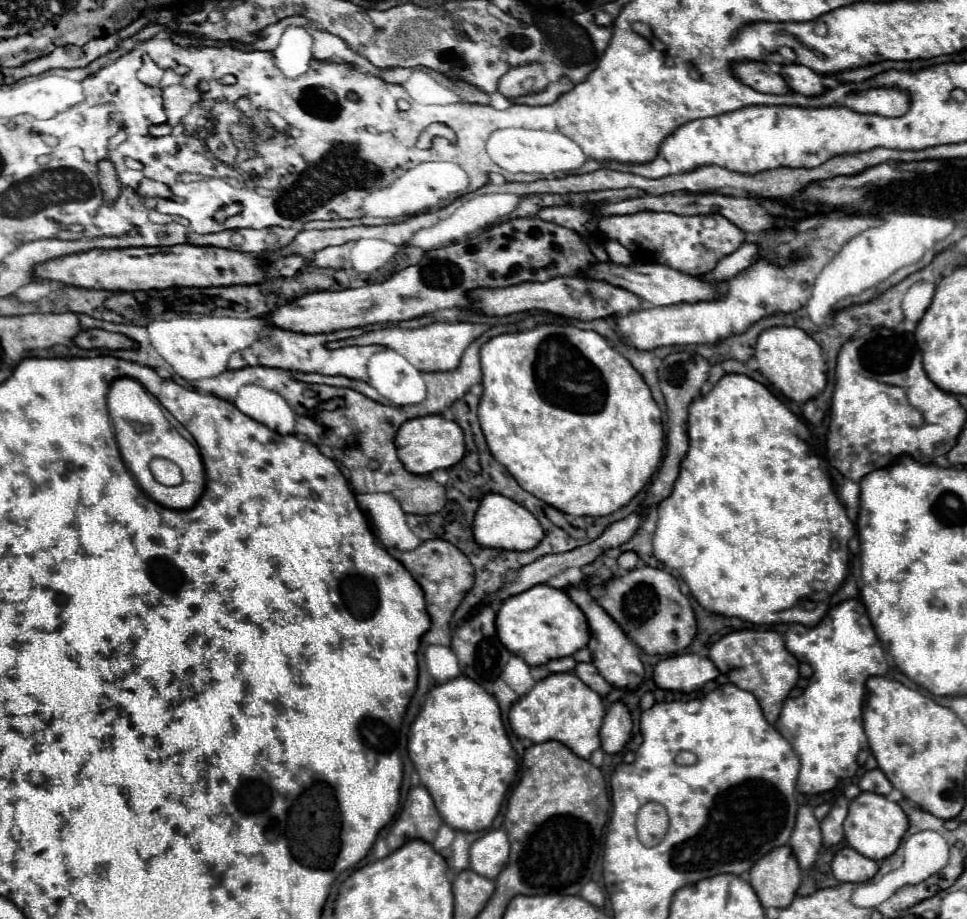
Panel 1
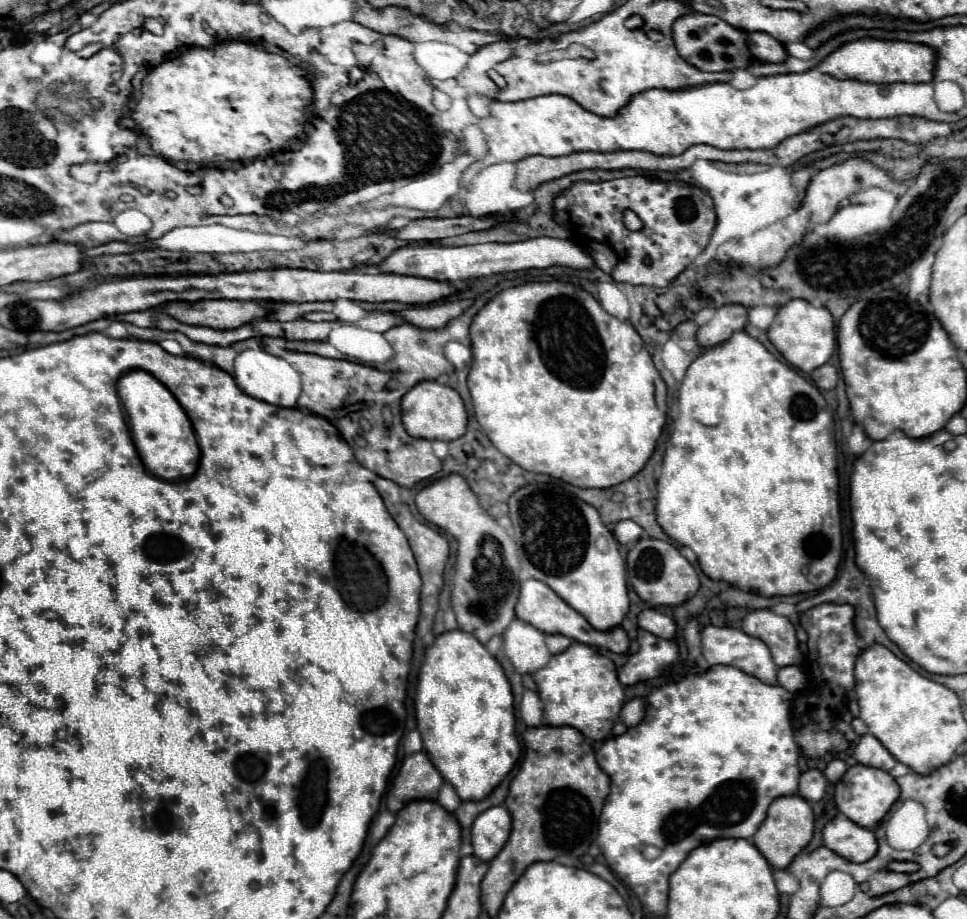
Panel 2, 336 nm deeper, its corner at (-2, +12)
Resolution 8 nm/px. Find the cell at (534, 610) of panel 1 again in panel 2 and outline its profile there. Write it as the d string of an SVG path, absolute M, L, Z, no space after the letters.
M539 580L521 582L521 592L519 592L515 612L525 622L531 622L533 626L539 626L539 630L543 630L545 634L563 634L563 636L567 636L571 640L577 640L577 642L583 642L583 644L589 644L589 646L597 646L597 648L603 648L603 650L611 650L611 652L617 652L617 654L623 654L629 648L629 638L627 638L627 634L625 634L625 630L621 626L611 628L607 632L595 630L579 612L575 612L547 584L539 582Z

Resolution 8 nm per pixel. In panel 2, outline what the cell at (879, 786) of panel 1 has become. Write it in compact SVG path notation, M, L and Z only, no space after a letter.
M871 734L861 736L861 740L857 742L857 746L853 748L853 756L859 764L865 766L873 766L879 770L891 770L895 766L895 758L889 754L889 750Z

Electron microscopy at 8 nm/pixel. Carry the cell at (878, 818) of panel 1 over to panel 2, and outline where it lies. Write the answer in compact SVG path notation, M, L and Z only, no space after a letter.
M863 764L851 766L845 772L845 776L835 784L837 808L847 818L851 818L855 824L865 826L865 828L875 828L883 820L883 816L891 810L891 806L895 804L897 798L899 798L899 786L897 786L895 778L885 770L863 766Z

